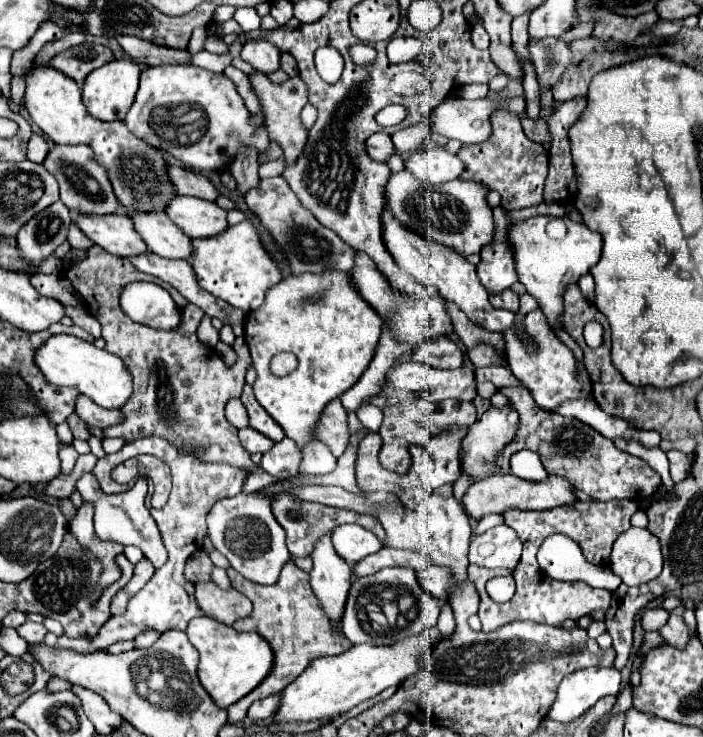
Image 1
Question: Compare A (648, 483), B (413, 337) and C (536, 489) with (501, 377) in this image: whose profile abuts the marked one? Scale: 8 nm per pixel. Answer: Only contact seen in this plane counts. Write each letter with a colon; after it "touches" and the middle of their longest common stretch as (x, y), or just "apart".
A: touches (509, 387)
B: apart
C: apart

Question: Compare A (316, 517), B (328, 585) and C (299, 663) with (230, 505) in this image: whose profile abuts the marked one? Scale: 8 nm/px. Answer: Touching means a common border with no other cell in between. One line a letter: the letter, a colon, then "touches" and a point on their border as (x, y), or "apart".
A: touches (280, 526)
B: apart
C: touches (254, 581)

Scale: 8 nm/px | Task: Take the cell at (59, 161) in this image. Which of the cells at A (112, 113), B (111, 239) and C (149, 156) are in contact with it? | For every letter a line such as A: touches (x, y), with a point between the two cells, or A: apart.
A: apart
B: touches (98, 214)
C: touches (99, 165)

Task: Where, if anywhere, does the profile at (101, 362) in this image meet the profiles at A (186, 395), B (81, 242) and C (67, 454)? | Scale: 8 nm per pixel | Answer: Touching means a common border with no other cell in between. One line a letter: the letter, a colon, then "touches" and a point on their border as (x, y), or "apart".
A: touches (128, 370)
B: apart
C: apart

